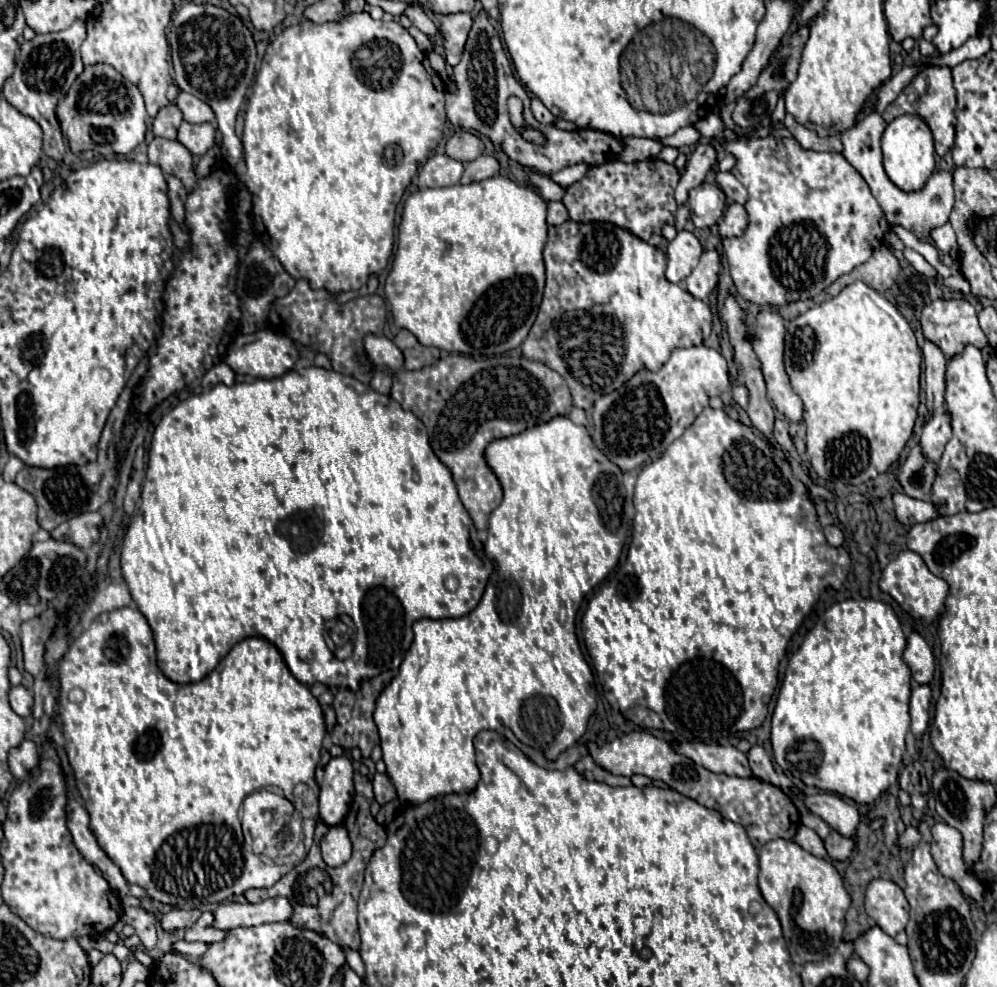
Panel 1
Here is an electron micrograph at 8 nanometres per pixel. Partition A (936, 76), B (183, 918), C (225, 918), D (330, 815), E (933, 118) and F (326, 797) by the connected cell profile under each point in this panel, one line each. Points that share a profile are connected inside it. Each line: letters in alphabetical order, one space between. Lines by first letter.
A E
B
C
D F

